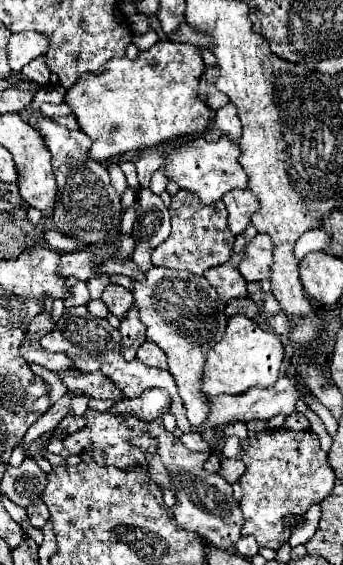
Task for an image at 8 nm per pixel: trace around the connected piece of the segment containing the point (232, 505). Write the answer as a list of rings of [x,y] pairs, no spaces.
[[[90,409],[86,411],[86,419],[86,429],[64,439],[64,447],[70,449],[72,455],[80,455],[92,447],[94,461],[98,461],[98,465],[114,465],[120,469],[146,465],[146,469],[150,469],[150,479],[156,481],[158,487],[174,491],[174,517],[180,527],[198,533],[218,547],[232,547],[240,539],[242,511],[240,503],[232,495],[232,485],[226,483],[220,473],[206,473],[202,469],[208,455],[216,451],[214,445],[204,453],[190,451],[176,435],[166,431],[162,419],[144,423],[138,417],[112,417],[110,413],[96,413]]]

